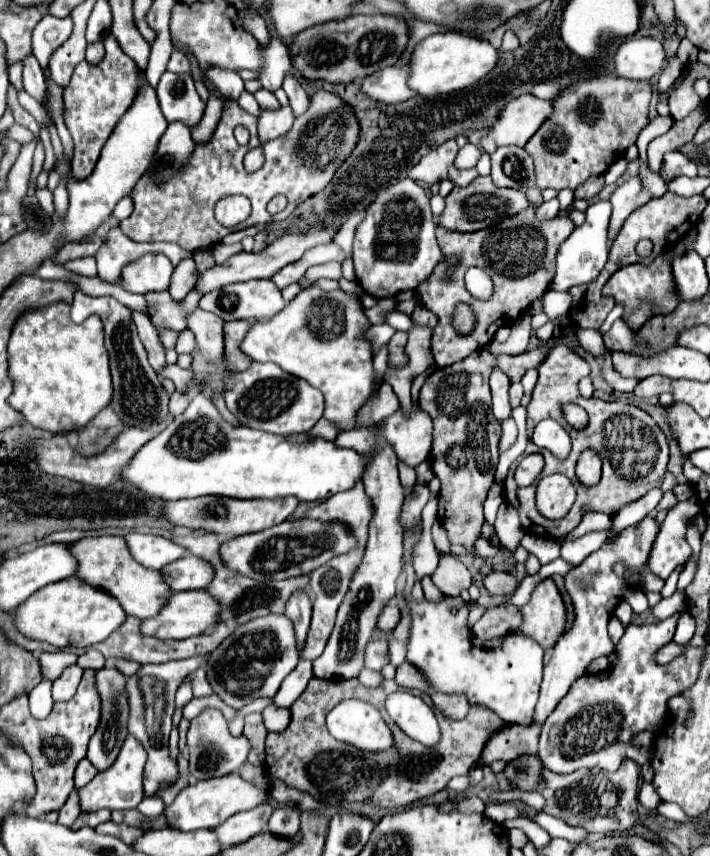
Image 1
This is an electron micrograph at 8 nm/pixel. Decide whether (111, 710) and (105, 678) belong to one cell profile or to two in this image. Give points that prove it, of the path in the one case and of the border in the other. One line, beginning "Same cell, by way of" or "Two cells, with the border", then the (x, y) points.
Same cell, by way of (107, 694)

